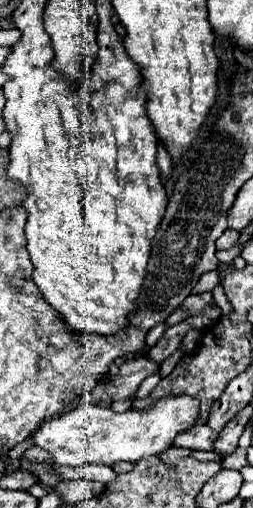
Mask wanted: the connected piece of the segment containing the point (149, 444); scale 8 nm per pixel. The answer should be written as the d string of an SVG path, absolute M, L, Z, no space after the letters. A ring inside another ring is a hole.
M187 394L181 396L169 396L169 398L161 398L161 402L155 402L153 406L145 408L145 410L127 410L127 412L113 412L109 406L105 404L81 404L75 410L57 416L49 422L43 422L39 430L33 432L33 444L51 452L53 462L61 464L61 466L85 466L85 464L115 464L119 460L125 462L139 462L141 458L147 456L159 456L161 452L165 452L167 448L173 446L173 440L177 434L183 434L187 430L191 430L195 426L199 418L199 406L197 400L189 398Z

